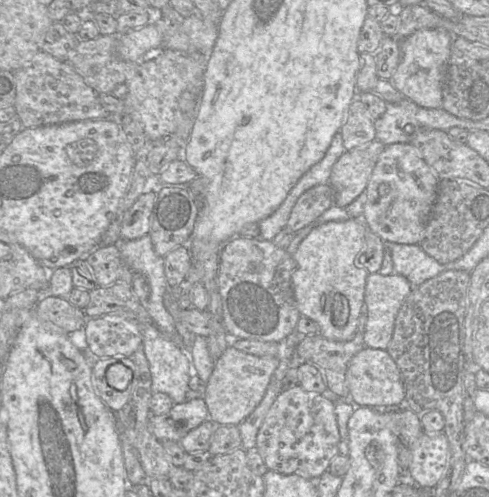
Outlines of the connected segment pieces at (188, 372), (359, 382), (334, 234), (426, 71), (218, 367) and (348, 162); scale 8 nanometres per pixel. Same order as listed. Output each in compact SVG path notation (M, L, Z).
M151 317L151 324L142 326L142 344L151 373L153 393L165 393L175 404L184 403L189 388L190 377L194 374L188 349L179 347L172 339L166 337L156 326Z
M365 347L349 362L346 371L350 402L379 410L400 410L405 406L405 387L397 364L386 350Z
M362 219L325 222L314 227L292 255L292 285L297 308L301 316L318 324L319 334L328 340L350 341L358 330L369 274L359 263L366 229Z
M420 29L400 42L400 60L393 77L388 80L406 98L420 107L438 109L442 107L442 82L450 57L453 36L445 29Z
M230 344L215 361L213 372L205 384L204 400L209 420L218 425L237 425L246 419L262 401L280 357L258 357L238 350Z
M376 139L364 146L346 151L332 167L329 184L334 192L334 203L345 208L352 203L368 185L372 171L386 146Z

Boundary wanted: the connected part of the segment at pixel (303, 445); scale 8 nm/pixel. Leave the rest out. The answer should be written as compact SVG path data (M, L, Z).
M300 385L283 390L268 411L257 436L256 447L268 469L311 480L318 480L328 471L332 459L339 455L341 441L334 409L331 400L308 392Z

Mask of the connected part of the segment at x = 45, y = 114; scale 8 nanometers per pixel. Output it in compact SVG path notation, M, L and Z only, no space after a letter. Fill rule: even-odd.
M37 52L12 73L16 88L13 106L24 128L110 117L102 107L98 94L74 68L49 53Z

